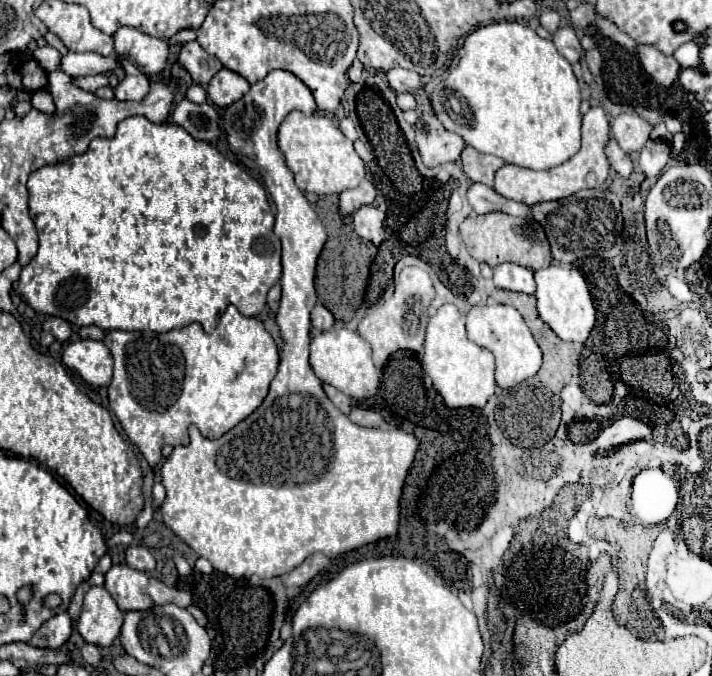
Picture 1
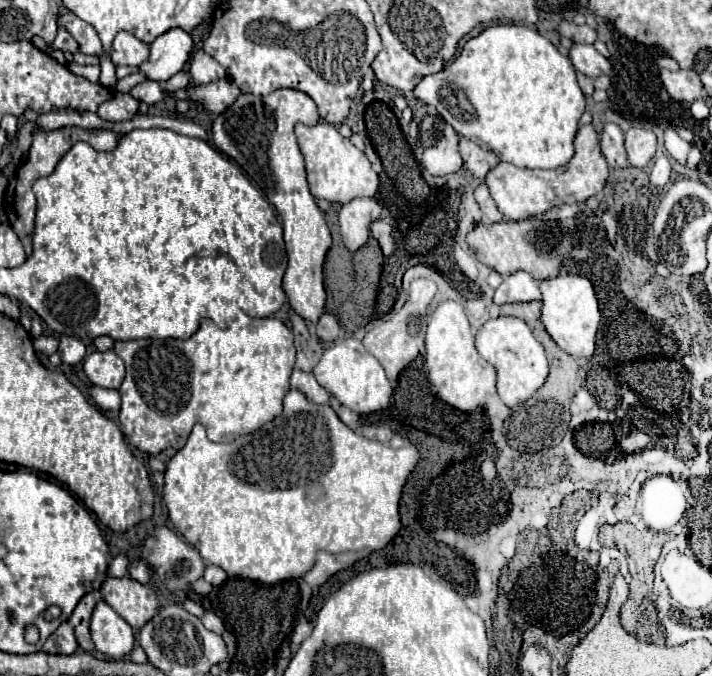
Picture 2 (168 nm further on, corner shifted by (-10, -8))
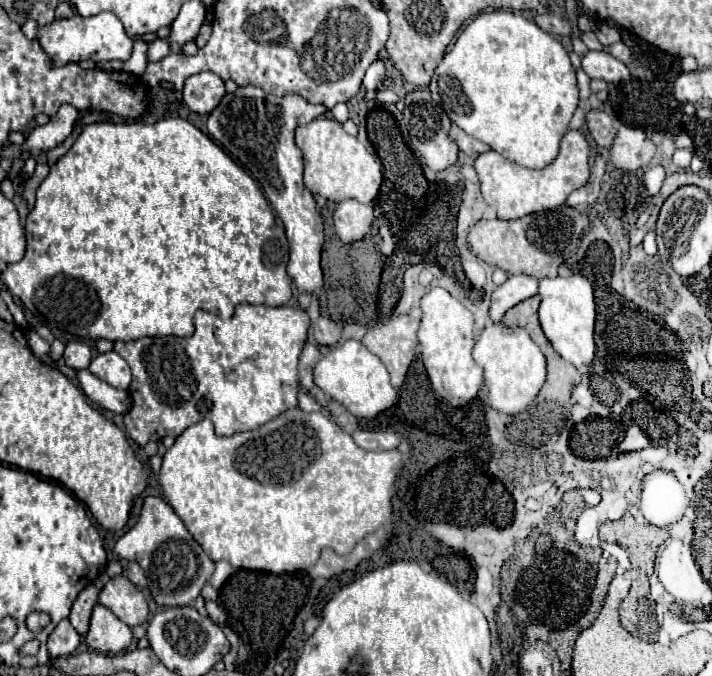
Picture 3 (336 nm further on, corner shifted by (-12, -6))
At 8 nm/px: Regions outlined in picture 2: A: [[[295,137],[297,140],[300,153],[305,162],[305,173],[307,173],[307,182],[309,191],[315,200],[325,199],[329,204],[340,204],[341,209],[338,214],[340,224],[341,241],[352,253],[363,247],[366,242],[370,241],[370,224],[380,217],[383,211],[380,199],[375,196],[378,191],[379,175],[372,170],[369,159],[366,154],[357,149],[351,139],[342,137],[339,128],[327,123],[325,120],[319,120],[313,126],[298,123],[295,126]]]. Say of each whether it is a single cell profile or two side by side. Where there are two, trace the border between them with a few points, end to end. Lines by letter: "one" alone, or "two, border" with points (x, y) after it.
A: two, border (374, 196), (357, 197), (345, 202), (341, 206)

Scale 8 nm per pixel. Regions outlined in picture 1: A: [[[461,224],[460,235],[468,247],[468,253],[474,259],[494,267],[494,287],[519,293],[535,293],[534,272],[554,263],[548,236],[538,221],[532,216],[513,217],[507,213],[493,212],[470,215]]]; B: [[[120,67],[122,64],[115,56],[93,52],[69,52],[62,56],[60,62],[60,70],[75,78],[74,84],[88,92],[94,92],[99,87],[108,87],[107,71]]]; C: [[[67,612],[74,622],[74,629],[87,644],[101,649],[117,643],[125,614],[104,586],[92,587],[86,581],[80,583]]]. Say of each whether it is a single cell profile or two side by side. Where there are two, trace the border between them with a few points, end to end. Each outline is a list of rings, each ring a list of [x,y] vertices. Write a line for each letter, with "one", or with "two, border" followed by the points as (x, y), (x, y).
A: two, border (494, 267), (502, 262), (511, 261), (535, 271)
B: two, border (106, 74), (86, 74), (75, 78)
C: two, border (91, 586), (83, 596), (79, 616), (74, 623)

